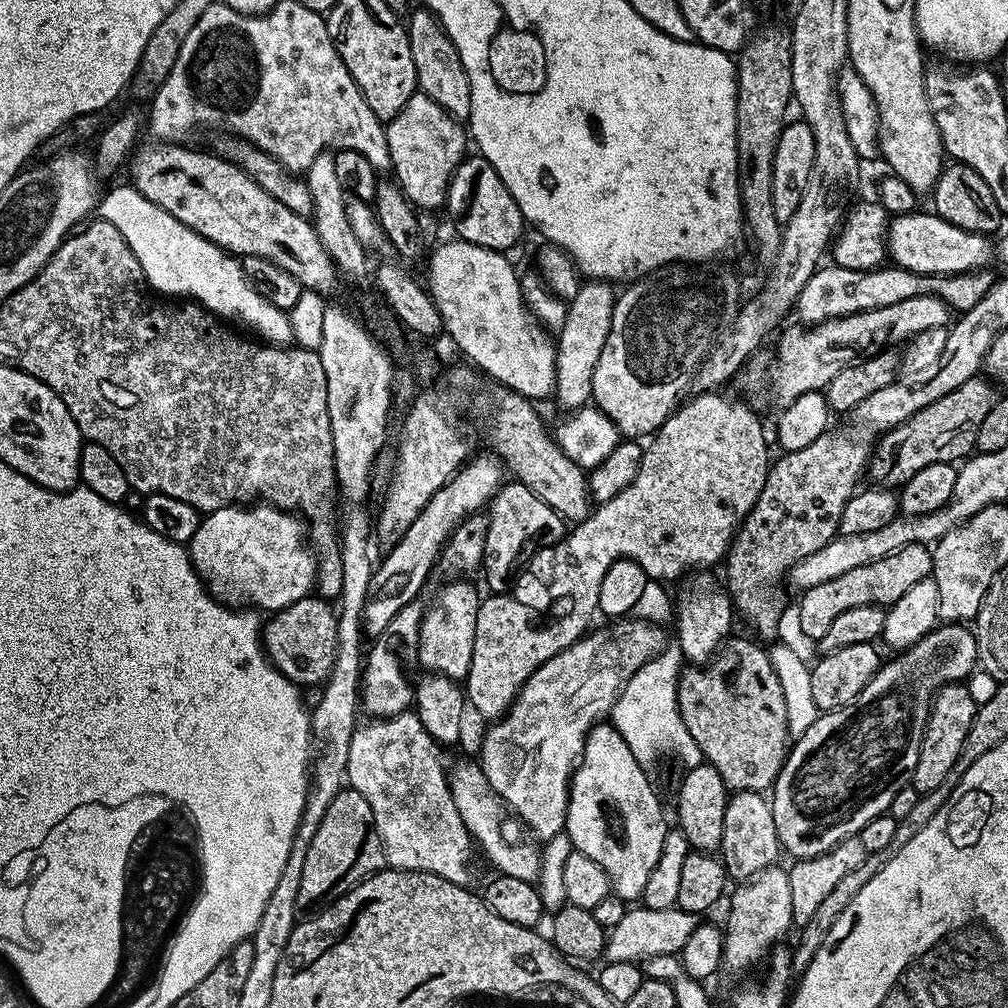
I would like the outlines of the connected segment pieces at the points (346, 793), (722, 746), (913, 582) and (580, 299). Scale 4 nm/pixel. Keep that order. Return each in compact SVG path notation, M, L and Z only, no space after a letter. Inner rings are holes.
M351 786L341 788L339 794L334 798L334 802L330 802L330 806L326 810L326 814L322 818L322 822L318 826L318 830L314 834L314 838L310 842L310 846L306 850L306 862L302 865L302 886L298 886L298 902L297 909L312 908L308 910L319 910L337 900L338 897L344 896L355 884L361 884L367 876L373 876L376 872L381 871L385 867L384 843L378 834L378 826L374 822L374 810L370 810L370 802L366 802L366 798L362 798L362 794L358 794L358 790L354 790Z
M729 637L721 648L717 651L716 657L707 664L690 664L685 671L682 670L678 676L677 685L677 704L679 714L690 732L690 736L694 738L703 759L714 765L715 769L722 774L722 780L731 791L767 791L772 784L775 783L777 775L784 764L784 760L788 753L788 745L790 742L790 733L788 730L788 719L786 718L786 702L785 694L782 691L781 680L777 676L777 672L773 668L773 664L769 660L767 651L760 648L756 643L748 638Z
M911 544L881 560L872 560L866 566L858 566L854 570L846 570L838 578L830 582L822 582L813 588L803 589L800 600L800 632L809 636L812 642L819 642L822 634L830 630L834 618L845 610L854 610L854 606L879 604L891 606L910 586L918 586L918 582L929 579L932 575L932 548L927 544Z
M602 280L581 283L578 294L567 301L568 313L566 322L560 327L555 337L556 345L556 387L554 400L557 400L564 410L575 410L587 405L592 399L592 383L594 382L594 366L598 366L598 354L602 354L602 346L606 346L606 334L610 334L610 322L614 314L617 293L612 292L613 285Z

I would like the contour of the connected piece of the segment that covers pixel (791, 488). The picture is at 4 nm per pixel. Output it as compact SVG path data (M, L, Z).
M856 431L852 434L848 432L832 432L819 436L814 442L810 442L810 446L802 446L798 450L793 452L785 451L784 457L780 461L773 463L768 469L768 477L765 478L765 485L762 486L761 493L758 494L757 501L754 502L753 508L749 510L747 516L739 524L738 529L735 531L735 535L732 538L732 543L728 548L726 555L726 563L728 562L728 584L726 580L726 591L732 598L732 602L737 613L740 612L761 632L764 636L772 636L776 632L776 627L780 624L780 619L784 616L784 592L779 588L780 579L785 579L786 574L791 573L792 567L796 565L802 558L806 558L810 554L814 554L814 550L822 550L822 546L826 546L832 540L836 539L840 530L840 519L842 518L842 510L846 510L846 502L850 502L850 498L856 495L858 491L858 485L860 476L865 475L868 467L868 458L872 455L873 445L868 440L867 435L861 434Z

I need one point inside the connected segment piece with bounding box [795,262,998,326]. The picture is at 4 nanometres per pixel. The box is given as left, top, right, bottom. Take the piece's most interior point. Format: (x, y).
(834, 291)

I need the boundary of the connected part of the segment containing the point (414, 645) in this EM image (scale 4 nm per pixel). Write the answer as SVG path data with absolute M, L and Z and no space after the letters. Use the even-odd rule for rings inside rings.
M419 599L411 600L394 618L390 618L386 630L371 641L366 659L362 664L362 708L372 718L396 716L409 711L414 704L414 680L408 677L412 664L417 663L416 651L420 645L420 623L425 605Z

